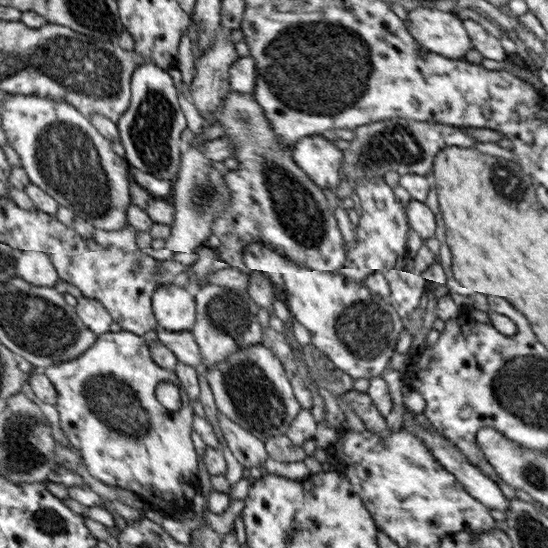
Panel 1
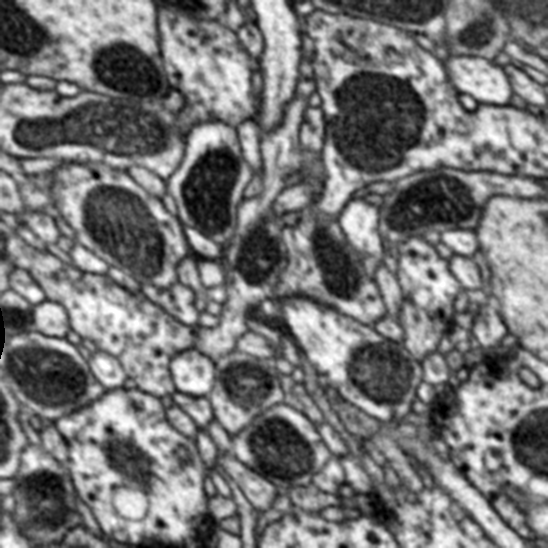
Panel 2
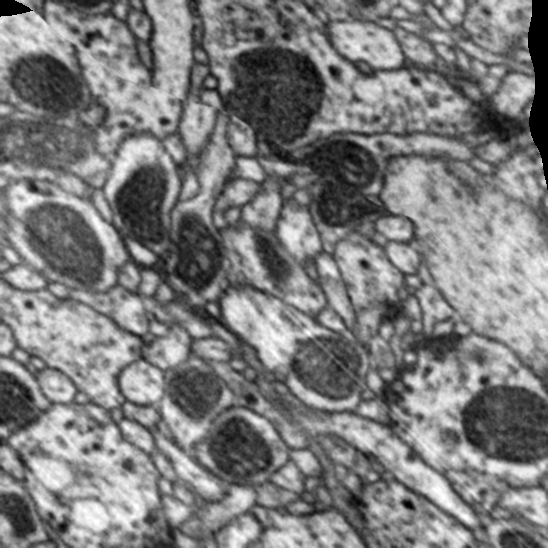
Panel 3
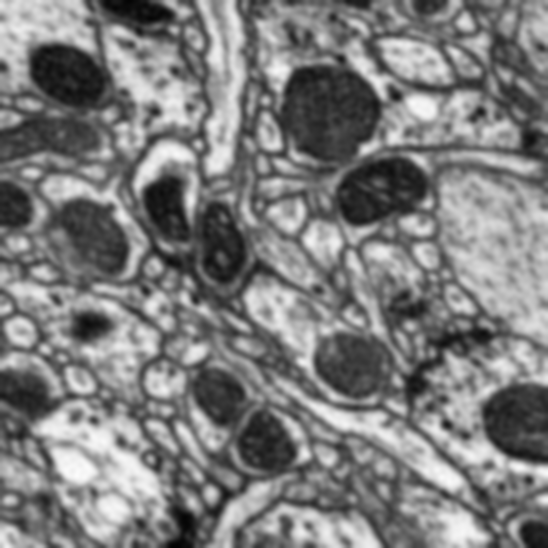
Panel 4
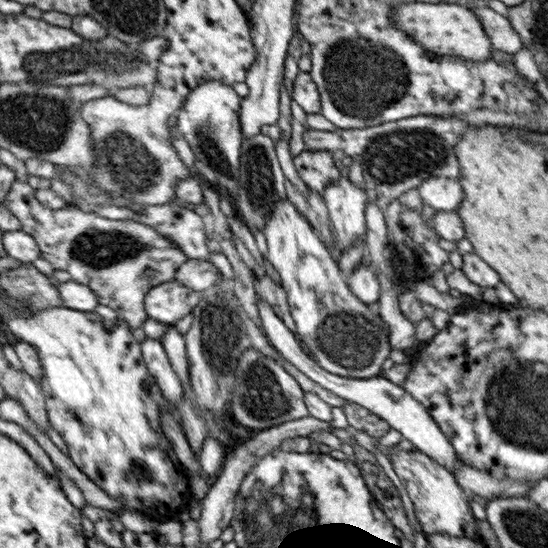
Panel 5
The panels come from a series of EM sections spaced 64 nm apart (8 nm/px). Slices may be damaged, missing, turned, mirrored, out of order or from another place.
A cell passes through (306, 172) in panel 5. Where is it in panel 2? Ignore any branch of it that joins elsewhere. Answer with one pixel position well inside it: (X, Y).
(389, 108)

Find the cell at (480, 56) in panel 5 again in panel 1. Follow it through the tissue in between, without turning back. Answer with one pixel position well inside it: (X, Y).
(439, 32)

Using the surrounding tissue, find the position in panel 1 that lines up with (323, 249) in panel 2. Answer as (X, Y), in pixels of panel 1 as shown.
(277, 191)

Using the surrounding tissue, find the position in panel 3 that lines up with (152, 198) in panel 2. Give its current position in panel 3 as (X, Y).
(88, 210)

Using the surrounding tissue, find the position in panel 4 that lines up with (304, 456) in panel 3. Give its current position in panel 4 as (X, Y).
(328, 452)

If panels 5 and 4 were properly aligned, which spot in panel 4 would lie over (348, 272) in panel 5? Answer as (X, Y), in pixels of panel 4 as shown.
(336, 307)

